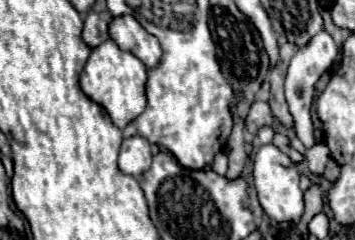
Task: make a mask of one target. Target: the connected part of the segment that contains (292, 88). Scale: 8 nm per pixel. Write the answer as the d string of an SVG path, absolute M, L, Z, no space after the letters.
M327 31L317 33L307 45L299 47L295 57L289 63L287 69L287 79L285 79L285 99L289 103L289 113L293 115L293 123L295 123L295 133L301 139L301 143L309 149L315 145L315 135L313 135L313 119L311 119L311 105L313 105L313 97L315 97L315 83L319 81L319 77L331 67L331 63L337 57L337 45L333 41L333 37Z

